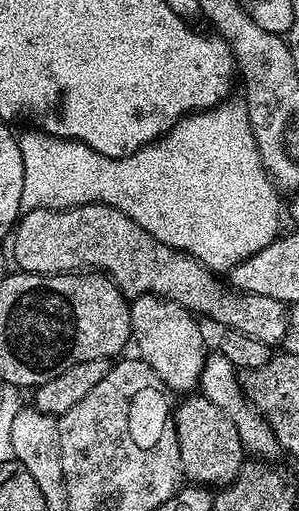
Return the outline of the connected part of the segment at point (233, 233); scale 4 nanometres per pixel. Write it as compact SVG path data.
M243 97L235 98L211 110L185 114L163 138L124 158L107 158L81 142L41 134L35 128L25 129L25 134L18 138L22 152L21 211L70 210L74 206L93 204L113 206L150 232L154 240L197 258L207 270L231 272L239 262L276 241L278 231L272 226L279 224L280 214L282 218L282 202L280 206L276 199L278 187L268 177L258 156L247 101Z

